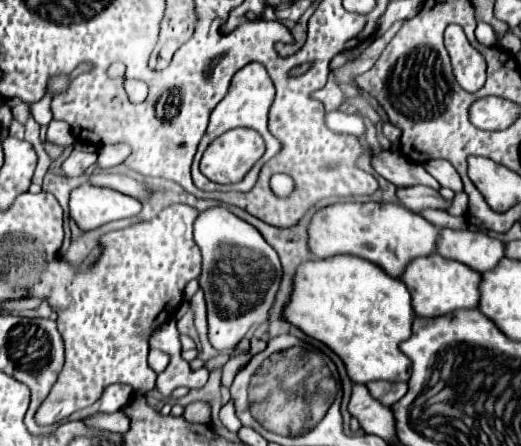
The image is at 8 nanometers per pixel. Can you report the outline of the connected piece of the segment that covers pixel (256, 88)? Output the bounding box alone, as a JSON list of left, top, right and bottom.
[191,62,281,193]

